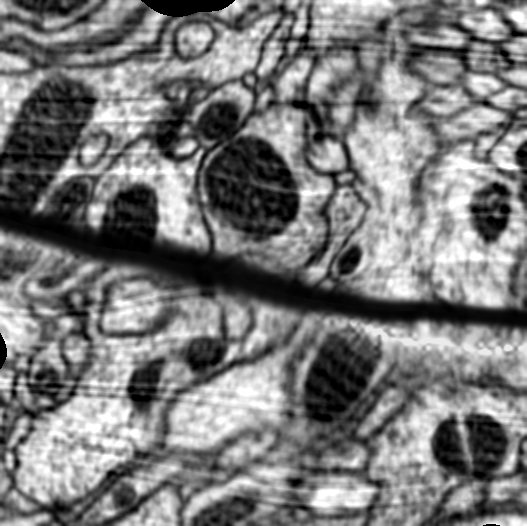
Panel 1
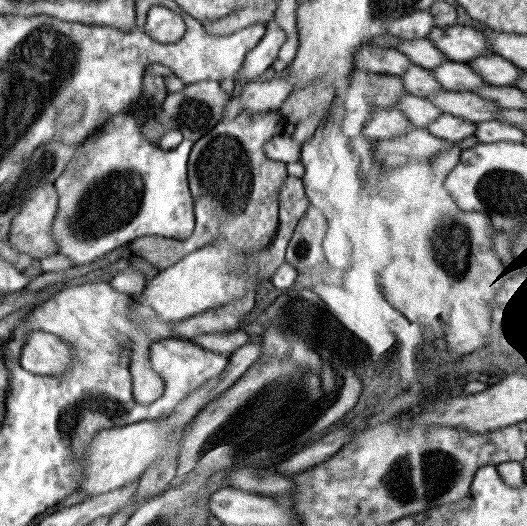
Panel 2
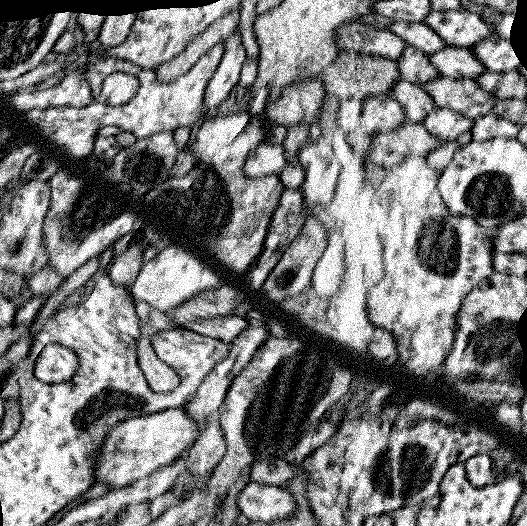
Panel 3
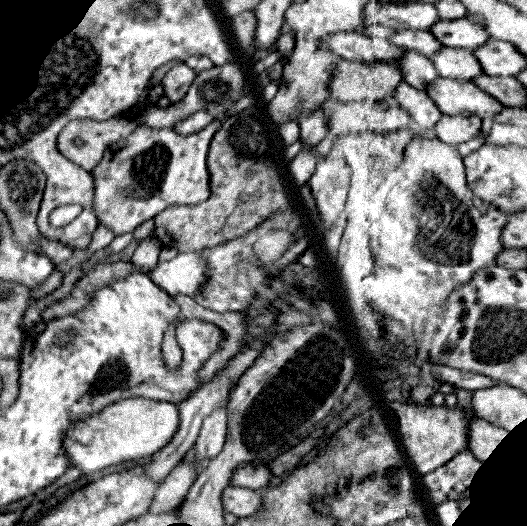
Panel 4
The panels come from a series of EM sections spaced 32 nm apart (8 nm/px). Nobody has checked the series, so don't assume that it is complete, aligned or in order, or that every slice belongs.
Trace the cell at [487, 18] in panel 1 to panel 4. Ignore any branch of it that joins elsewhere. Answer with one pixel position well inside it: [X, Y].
[422, 41]

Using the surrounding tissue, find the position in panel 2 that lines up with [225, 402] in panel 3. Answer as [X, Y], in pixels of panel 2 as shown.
[193, 421]

